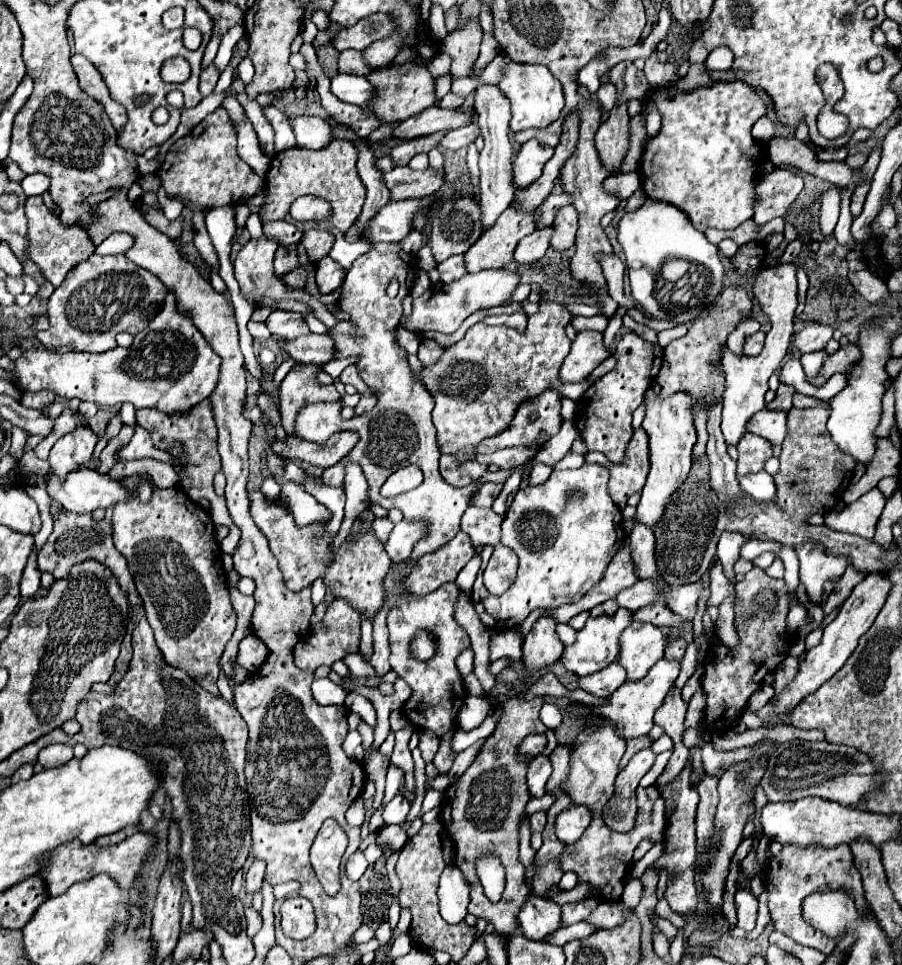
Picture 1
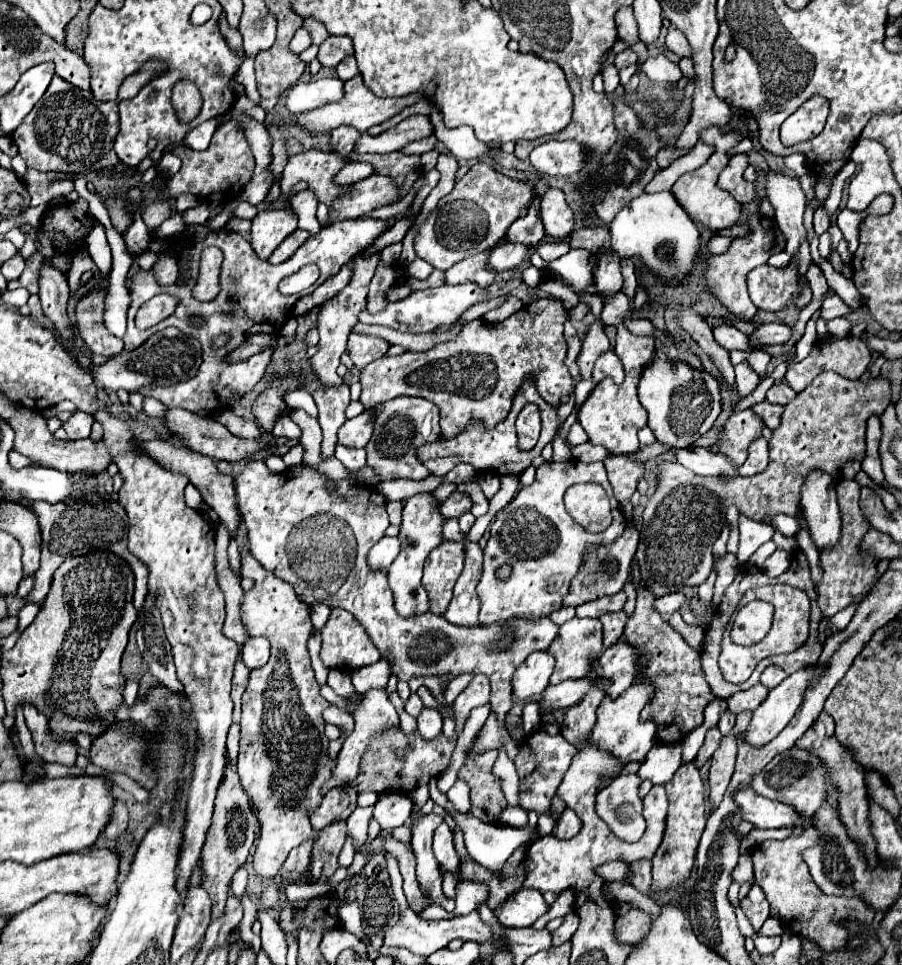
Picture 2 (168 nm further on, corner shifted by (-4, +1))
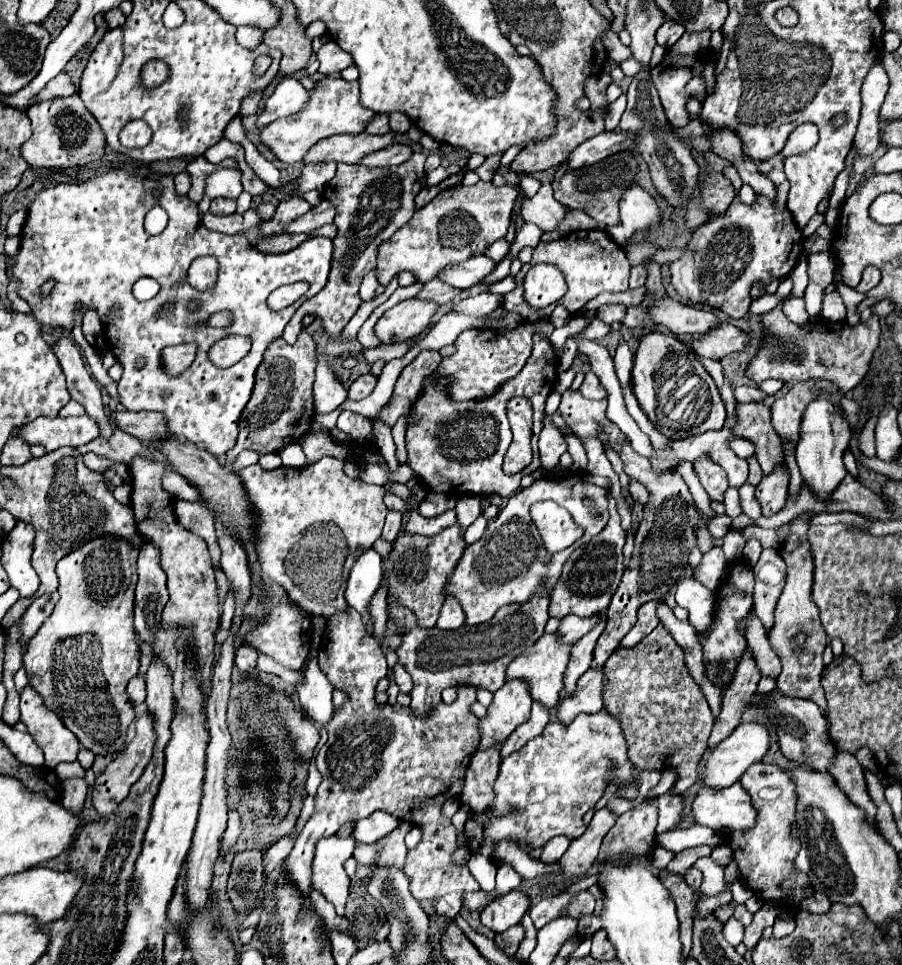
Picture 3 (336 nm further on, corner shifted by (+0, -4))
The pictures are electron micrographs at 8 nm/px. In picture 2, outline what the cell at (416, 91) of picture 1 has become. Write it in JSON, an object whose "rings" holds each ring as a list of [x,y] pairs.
{"rings":[[[358,74],[358,76],[354,76],[354,78],[344,82],[344,96],[340,100],[324,104],[322,108],[316,108],[316,110],[308,110],[308,112],[298,114],[296,116],[296,124],[306,128],[306,130],[310,130],[310,134],[328,134],[334,128],[338,128],[340,124],[358,128],[362,132],[362,130],[368,130],[368,128],[372,128],[376,124],[382,124],[384,120],[388,120],[394,114],[398,114],[402,108],[412,106],[412,104],[416,104],[422,98],[424,98],[422,94],[412,94],[412,96],[404,96],[404,98],[378,98],[372,92],[368,92],[368,88],[364,86],[362,76]]]}

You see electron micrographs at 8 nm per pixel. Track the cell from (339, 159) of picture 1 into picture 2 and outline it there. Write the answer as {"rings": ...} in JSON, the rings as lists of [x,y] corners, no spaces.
{"rings":[[[308,150],[304,154],[296,154],[288,160],[282,178],[280,178],[280,186],[282,186],[282,194],[280,194],[280,202],[282,206],[290,206],[290,198],[294,196],[292,188],[294,184],[298,184],[300,180],[308,182],[308,188],[316,194],[316,198],[320,202],[324,202],[326,206],[332,204],[332,200],[340,194],[350,190],[352,186],[336,186],[332,182],[334,174],[344,166],[346,162],[340,160],[340,156],[336,156],[334,152],[318,152],[318,150]]]}

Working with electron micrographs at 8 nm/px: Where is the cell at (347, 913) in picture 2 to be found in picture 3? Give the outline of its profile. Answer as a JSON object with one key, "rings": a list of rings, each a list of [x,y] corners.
{"rings":[[[335,835],[318,841],[312,863],[312,889],[326,895],[339,916],[344,916],[348,897],[348,875],[344,861],[356,847],[354,839],[338,839]]]}

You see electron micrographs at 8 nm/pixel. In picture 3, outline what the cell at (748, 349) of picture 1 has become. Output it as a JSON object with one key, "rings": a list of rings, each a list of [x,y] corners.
{"rings":[[[674,299],[656,301],[650,309],[650,317],[654,323],[662,323],[672,333],[704,335],[712,331],[712,327],[720,325],[718,317],[712,311],[682,305],[680,301],[674,301]]]}

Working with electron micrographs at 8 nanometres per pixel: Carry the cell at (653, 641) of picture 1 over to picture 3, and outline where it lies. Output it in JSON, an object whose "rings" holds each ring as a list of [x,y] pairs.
{"rings":[[[588,669],[580,677],[576,693],[572,697],[566,697],[560,703],[560,707],[558,707],[560,723],[564,723],[564,725],[572,723],[578,713],[598,713],[604,707],[602,689],[604,689],[604,671]]]}

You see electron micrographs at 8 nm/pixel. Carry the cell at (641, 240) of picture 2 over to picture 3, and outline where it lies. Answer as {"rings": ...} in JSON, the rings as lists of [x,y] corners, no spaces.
{"rings":[[[632,185],[620,199],[620,223],[608,225],[606,233],[620,247],[628,245],[628,239],[638,231],[652,231],[662,227],[662,211],[656,199],[640,185]]]}

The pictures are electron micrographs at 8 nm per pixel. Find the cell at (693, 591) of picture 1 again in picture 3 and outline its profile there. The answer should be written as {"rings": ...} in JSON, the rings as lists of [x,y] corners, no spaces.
{"rings":[[[648,601],[640,607],[638,611],[638,621],[636,625],[628,631],[628,635],[624,635],[620,647],[634,647],[636,643],[640,643],[642,637],[646,637],[654,627],[660,625],[660,619],[656,617],[656,609],[658,609],[660,601]]]}

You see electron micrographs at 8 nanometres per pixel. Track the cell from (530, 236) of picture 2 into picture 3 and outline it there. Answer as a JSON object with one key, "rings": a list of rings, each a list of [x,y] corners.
{"rings":[[[502,237],[500,241],[492,243],[492,245],[486,249],[486,255],[488,255],[490,259],[494,259],[496,263],[500,263],[508,251],[510,251],[510,243],[508,243],[506,237]]]}

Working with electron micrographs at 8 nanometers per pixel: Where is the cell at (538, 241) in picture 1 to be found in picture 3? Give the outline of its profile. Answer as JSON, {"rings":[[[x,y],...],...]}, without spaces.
{"rings":[[[476,255],[476,257],[470,257],[468,261],[464,261],[464,263],[450,265],[438,277],[444,279],[452,287],[470,289],[472,285],[476,285],[484,277],[488,277],[494,269],[496,269],[494,261],[488,261],[488,257],[484,257],[484,255]]]}

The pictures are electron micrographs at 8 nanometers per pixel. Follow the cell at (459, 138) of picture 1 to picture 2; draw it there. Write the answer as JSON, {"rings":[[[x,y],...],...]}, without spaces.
{"rings":[[[432,134],[432,136],[428,136],[428,138],[420,138],[420,140],[414,140],[414,142],[406,144],[400,152],[402,152],[402,154],[408,154],[408,156],[410,156],[410,154],[422,154],[422,152],[432,150],[434,144],[436,144],[436,136]]]}

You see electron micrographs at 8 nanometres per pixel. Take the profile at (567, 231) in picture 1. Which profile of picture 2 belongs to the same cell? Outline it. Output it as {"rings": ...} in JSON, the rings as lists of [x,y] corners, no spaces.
{"rings":[[[548,188],[542,194],[542,224],[546,232],[556,240],[566,240],[574,230],[574,212],[566,202],[566,196],[558,188]]]}

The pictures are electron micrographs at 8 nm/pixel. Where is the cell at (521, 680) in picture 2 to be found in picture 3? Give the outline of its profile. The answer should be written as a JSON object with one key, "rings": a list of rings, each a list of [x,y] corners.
{"rings":[[[506,681],[500,691],[494,693],[494,701],[488,707],[486,719],[480,719],[482,741],[480,749],[492,747],[496,741],[508,739],[508,735],[528,719],[532,697],[526,681]]]}

